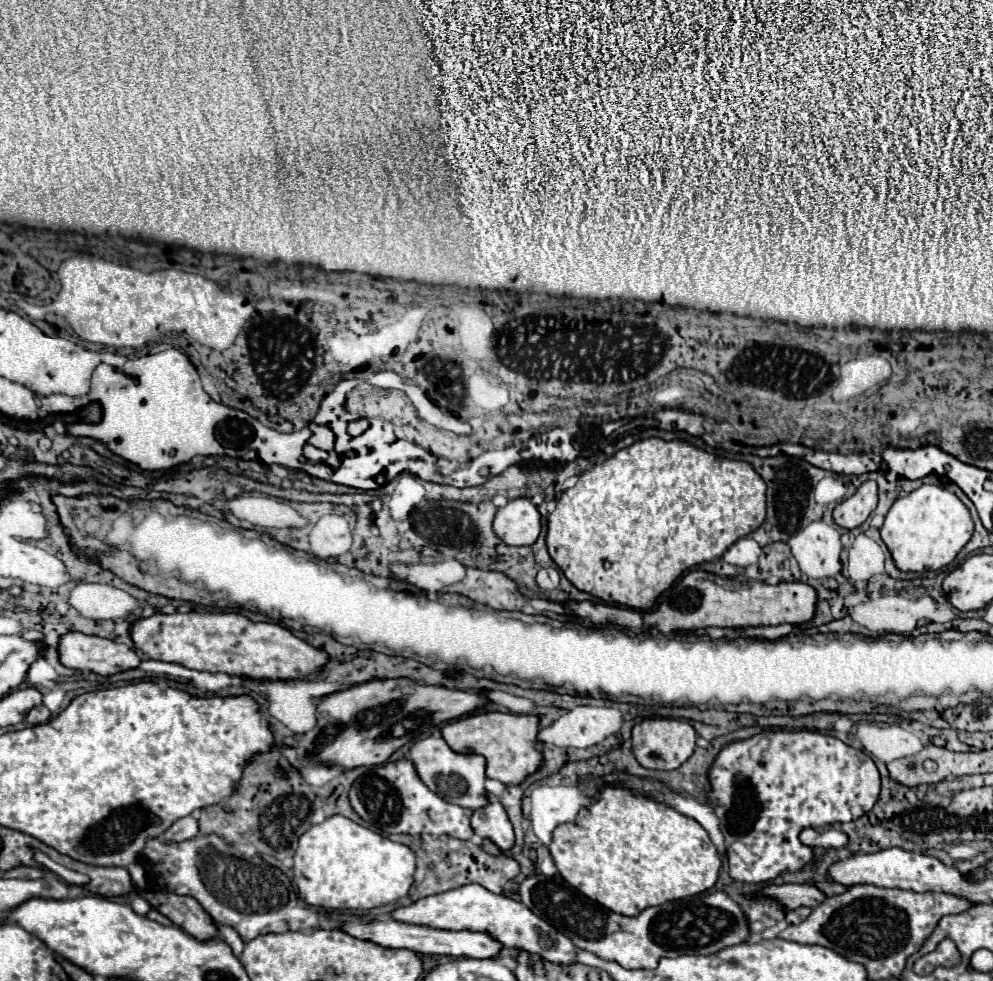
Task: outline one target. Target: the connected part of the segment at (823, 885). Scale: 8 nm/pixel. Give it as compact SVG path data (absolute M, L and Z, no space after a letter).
M823 880L823 882L817 882L815 884L817 888L821 888L827 896L835 896L835 894L843 894L845 890L849 890L849 888L845 888L843 884L833 884L833 882L829 882L829 880Z

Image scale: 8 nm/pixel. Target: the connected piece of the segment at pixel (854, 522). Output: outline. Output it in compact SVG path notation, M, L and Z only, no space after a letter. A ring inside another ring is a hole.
M873 480L863 482L857 492L843 502L839 502L833 510L833 520L837 526L853 530L867 520L867 516L877 506L877 484Z

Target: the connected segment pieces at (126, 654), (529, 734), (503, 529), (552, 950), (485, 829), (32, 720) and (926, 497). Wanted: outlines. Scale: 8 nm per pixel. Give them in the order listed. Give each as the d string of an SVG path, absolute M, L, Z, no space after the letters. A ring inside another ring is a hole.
M67 632L59 636L59 662L73 670L91 670L101 676L111 676L121 670L137 668L139 654L115 640L87 636L81 632Z
M481 712L475 714L475 722L469 724L475 732L475 740L467 740L467 722L457 722L461 732L449 736L451 748L461 748L461 752L477 752L487 758L487 778L495 778L503 784L521 784L543 764L543 754L537 748L539 718L531 714L505 714L505 712Z
M515 498L497 510L493 530L509 546L529 546L539 536L541 514L529 498Z
M467 884L455 890L447 890L441 894L433 894L427 898L421 898L413 902L411 906L395 908L389 912L393 920L407 922L407 924L423 924L429 928L439 930L473 930L473 932L489 932L495 934L505 948L525 948L531 954L539 954L545 960L551 960L555 964L573 964L577 948L573 942L557 932L551 924L535 916L529 908L525 908L521 902L515 902L507 896L499 896L489 892L487 888L479 884Z
M489 794L489 804L485 808L479 808L477 812L473 812L471 826L481 838L491 838L503 852L507 852L515 844L513 826L499 798L495 798L493 794Z
M35 706L35 708L31 708L29 714L27 714L27 722L29 722L29 724L43 724L43 722L47 722L49 718L51 718L51 712L49 712L45 706Z
M923 484L911 494L897 498L885 516L881 538L889 548L899 570L923 572L939 570L953 562L957 552L969 542L973 520L967 506L947 488Z

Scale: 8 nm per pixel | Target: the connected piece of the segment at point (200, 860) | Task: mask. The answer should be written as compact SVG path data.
M197 834L183 842L163 842L161 838L149 838L143 848L143 866L147 872L147 890L177 892L179 896L193 896L215 922L231 926L239 932L243 942L269 932L287 930L333 930L343 922L329 918L327 914L305 906L295 894L289 878L275 866L269 866L259 856L245 860L237 856L233 844L227 844L217 834Z

